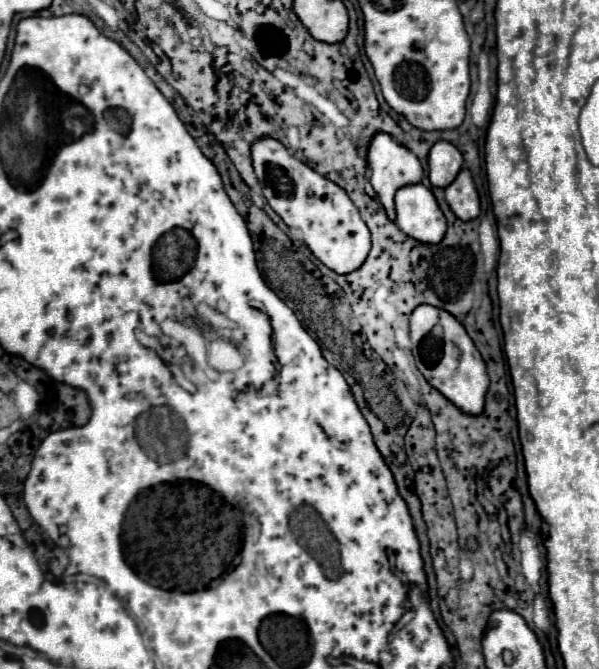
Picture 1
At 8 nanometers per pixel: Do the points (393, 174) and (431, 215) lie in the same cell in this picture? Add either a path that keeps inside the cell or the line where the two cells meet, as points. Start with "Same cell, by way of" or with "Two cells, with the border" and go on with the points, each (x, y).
Two cells, with the border (395, 221), (396, 206), (394, 205), (394, 197), (397, 190), (407, 186), (407, 184), (421, 183)

